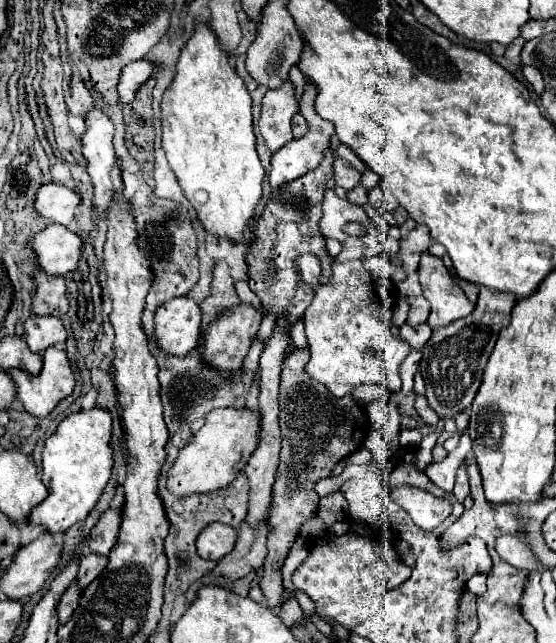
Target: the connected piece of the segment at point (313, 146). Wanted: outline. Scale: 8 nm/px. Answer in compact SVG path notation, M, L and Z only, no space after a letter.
M306 81L306 89L304 89L304 93L300 95L300 113L304 115L304 119L308 121L308 133L302 137L302 139L292 139L288 145L284 145L280 151L276 151L274 155L272 155L272 171L270 171L270 185L274 187L274 189L278 189L278 187L282 187L282 185L286 185L286 183L290 183L290 181L294 181L294 179L298 179L298 177L302 177L304 173L308 173L308 171L312 171L312 169L316 169L316 165L320 165L320 161L322 161L322 153L324 153L324 149L326 147L330 147L330 137L334 135L334 125L330 123L330 121L326 121L326 119L322 119L318 113L316 113L316 109L314 109L314 99L316 99L316 85L312 83L312 81Z

